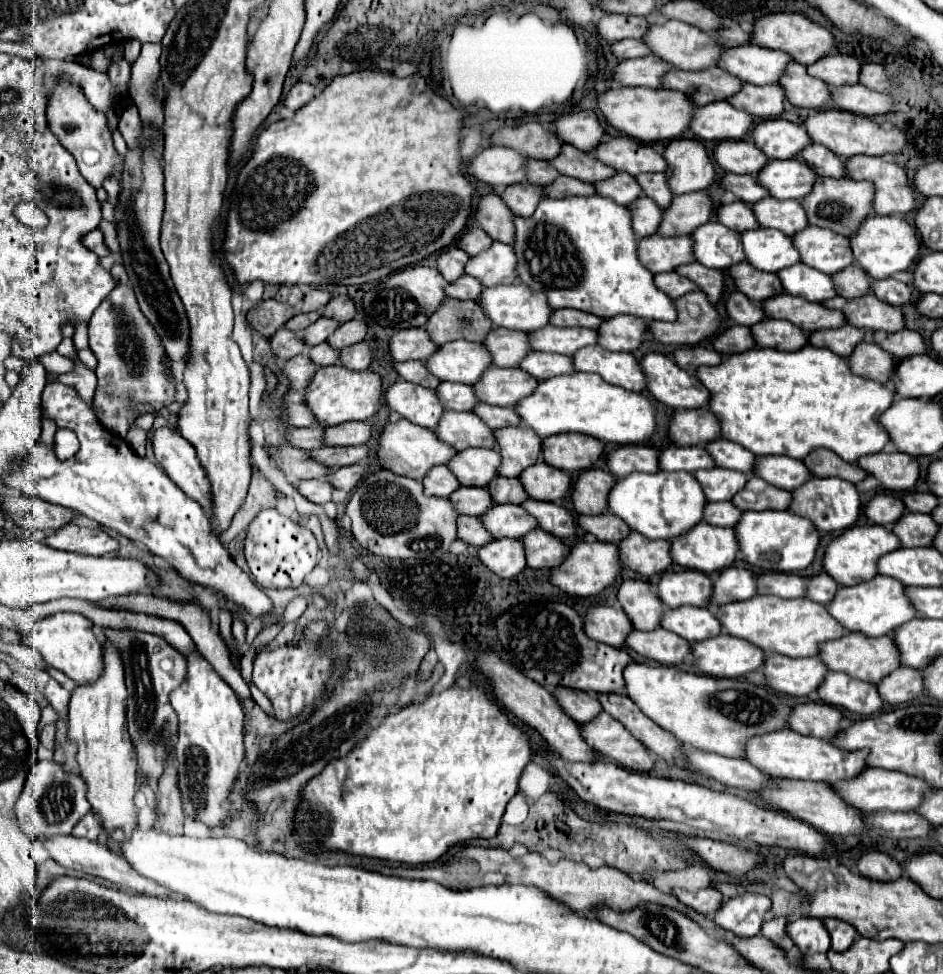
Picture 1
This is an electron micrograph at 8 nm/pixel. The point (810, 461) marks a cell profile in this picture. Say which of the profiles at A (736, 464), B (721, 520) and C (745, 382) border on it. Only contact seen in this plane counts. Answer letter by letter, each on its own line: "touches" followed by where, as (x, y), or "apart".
A: apart
B: apart
C: touches (832, 452)

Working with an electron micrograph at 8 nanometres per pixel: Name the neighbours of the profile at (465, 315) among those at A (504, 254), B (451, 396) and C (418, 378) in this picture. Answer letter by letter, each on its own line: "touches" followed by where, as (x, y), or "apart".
A: apart
B: apart
C: apart

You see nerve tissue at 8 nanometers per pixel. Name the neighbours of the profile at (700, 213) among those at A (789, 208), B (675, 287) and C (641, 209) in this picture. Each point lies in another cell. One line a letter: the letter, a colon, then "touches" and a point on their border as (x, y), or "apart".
A: apart
B: apart
C: touches (659, 222)

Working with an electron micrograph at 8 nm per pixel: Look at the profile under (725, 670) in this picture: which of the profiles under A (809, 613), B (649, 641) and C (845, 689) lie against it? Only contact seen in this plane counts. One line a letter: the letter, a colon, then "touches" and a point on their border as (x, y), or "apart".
A: touches (744, 640)
B: touches (690, 651)
C: apart

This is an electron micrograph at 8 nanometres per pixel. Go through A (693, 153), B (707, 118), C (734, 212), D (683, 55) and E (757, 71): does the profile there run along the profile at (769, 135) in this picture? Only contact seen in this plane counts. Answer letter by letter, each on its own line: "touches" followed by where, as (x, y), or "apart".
A: apart
B: touches (751, 128)
C: apart
D: apart
E: apart

